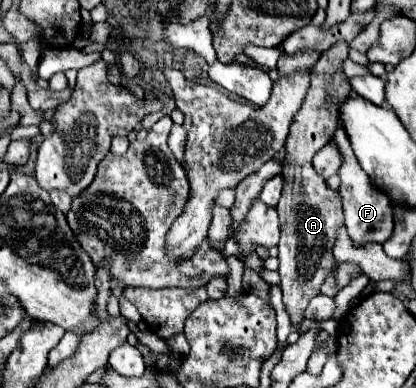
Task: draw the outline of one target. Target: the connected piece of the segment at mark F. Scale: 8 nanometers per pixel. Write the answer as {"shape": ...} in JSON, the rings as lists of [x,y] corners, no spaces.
{"shape":[[[338,123],[336,133],[332,137],[332,141],[336,143],[338,151],[342,153],[342,167],[338,169],[338,177],[340,177],[340,189],[338,193],[342,195],[342,205],[344,205],[344,223],[348,229],[348,235],[356,241],[356,243],[384,243],[392,237],[394,233],[394,211],[392,211],[392,203],[386,197],[384,191],[376,189],[370,181],[370,177],[362,171],[360,163],[356,161],[356,155],[352,151],[352,145],[348,141],[346,129],[342,123]]]}

